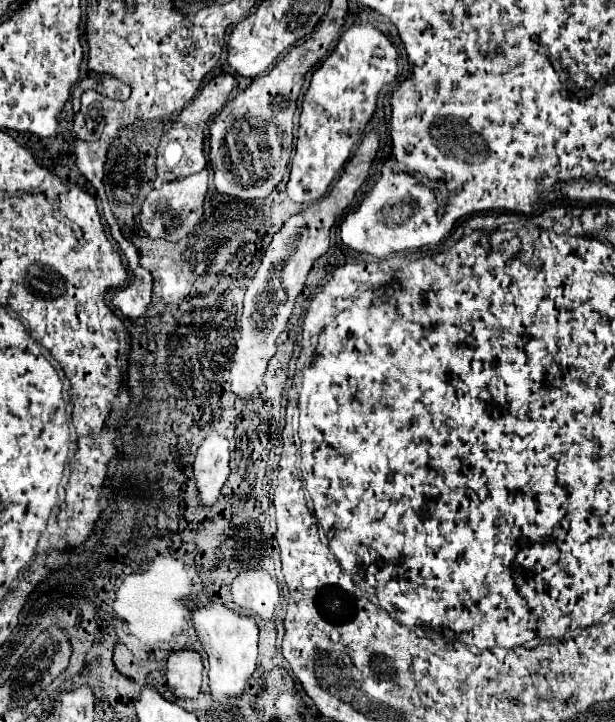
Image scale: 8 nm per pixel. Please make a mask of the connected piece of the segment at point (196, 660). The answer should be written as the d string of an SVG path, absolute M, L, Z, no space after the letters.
M176 651L168 657L168 687L174 697L196 699L202 683L202 657L196 651Z

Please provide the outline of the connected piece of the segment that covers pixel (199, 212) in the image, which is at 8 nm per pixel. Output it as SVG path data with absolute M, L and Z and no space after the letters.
M208 169L190 175L180 181L172 181L162 185L160 189L154 189L148 199L142 205L142 229L152 237L152 239L166 239L166 241L180 241L184 239L202 219L204 215L204 201L208 197L208 183L210 183L210 173Z

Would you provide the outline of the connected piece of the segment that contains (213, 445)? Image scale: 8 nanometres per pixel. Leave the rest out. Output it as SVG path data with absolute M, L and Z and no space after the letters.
M210 435L200 445L194 459L194 479L196 495L204 507L212 507L230 475L230 449L228 441L220 435Z

